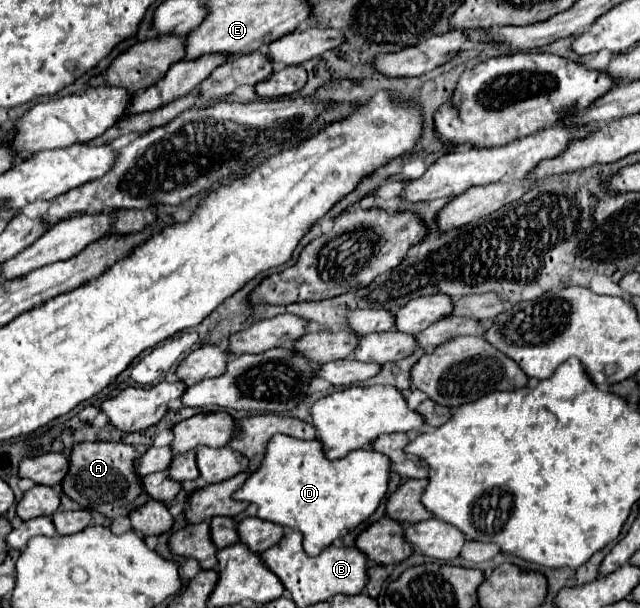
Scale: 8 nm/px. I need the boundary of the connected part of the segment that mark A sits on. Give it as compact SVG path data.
M77 443L69 455L69 469L61 481L63 493L79 503L83 509L99 511L107 519L131 513L149 497L135 473L135 459L139 453L127 443Z

